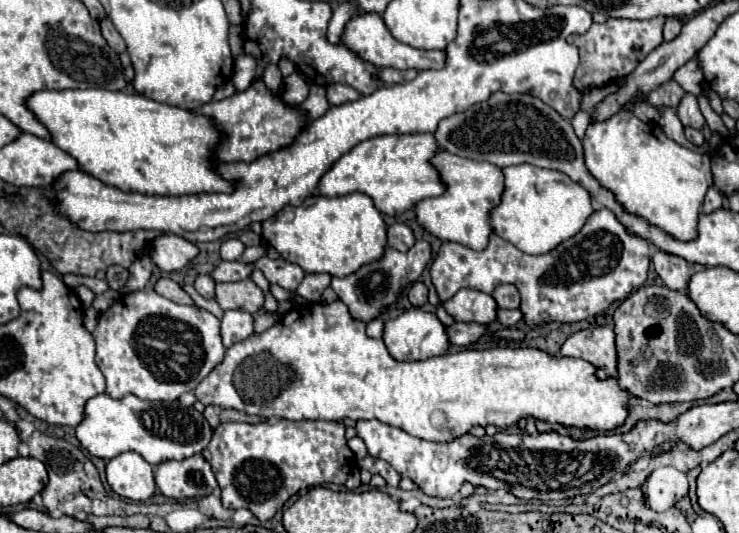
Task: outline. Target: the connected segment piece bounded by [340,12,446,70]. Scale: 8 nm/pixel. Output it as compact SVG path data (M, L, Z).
M364 12L364 14L352 16L348 20L348 24L344 26L344 32L340 36L340 44L344 44L350 52L356 52L356 56L360 56L362 60L374 64L376 68L432 70L432 68L442 68L444 66L444 60L446 60L446 54L442 50L418 50L418 48L412 48L408 44L398 42L388 32L382 16L376 14L376 12Z

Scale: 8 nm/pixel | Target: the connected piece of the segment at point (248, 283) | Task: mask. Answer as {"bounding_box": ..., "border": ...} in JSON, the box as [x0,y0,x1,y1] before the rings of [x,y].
{"bounding_box":[216,278,264,312],"border":[[[248,278],[230,284],[216,284],[216,300],[222,310],[246,310],[258,312],[264,304],[262,290]]]}

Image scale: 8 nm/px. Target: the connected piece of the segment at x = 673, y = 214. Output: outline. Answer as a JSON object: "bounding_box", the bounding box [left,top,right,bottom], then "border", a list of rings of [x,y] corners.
{"bounding_box":[582,110,712,240],"border":[[[620,110],[618,114],[610,116],[602,122],[592,122],[582,138],[586,166],[592,176],[608,188],[616,200],[636,216],[646,218],[650,224],[662,228],[670,236],[678,240],[694,240],[698,228],[698,214],[704,200],[706,190],[712,186],[712,172],[710,172],[710,156],[692,152],[674,140],[670,140],[658,124],[646,124],[638,120],[630,110]]]}

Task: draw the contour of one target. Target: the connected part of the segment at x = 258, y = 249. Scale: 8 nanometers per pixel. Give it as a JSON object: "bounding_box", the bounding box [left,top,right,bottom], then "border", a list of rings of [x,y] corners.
{"bounding_box":[242,246,268,264],"border":[[[250,246],[250,248],[246,248],[246,250],[242,252],[242,260],[250,264],[250,262],[254,262],[254,260],[266,256],[266,254],[268,254],[268,252],[266,252],[264,246]]]}

